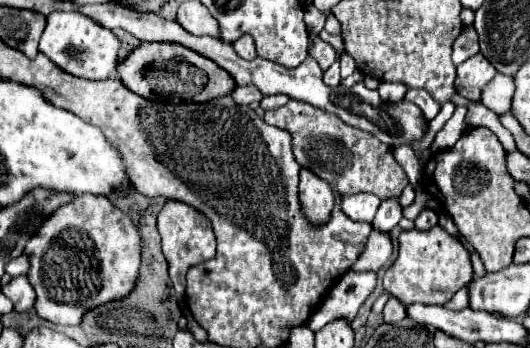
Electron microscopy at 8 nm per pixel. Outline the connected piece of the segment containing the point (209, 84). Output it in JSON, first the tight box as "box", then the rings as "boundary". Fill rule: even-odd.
{"box":[118,42,236,102],"boundary":[[[150,42],[136,46],[118,64],[118,74],[124,86],[134,94],[148,100],[168,100],[168,102],[208,102],[218,96],[226,96],[236,86],[232,76],[226,74],[212,60],[170,42]],[[204,78],[204,80],[202,80]]]}

